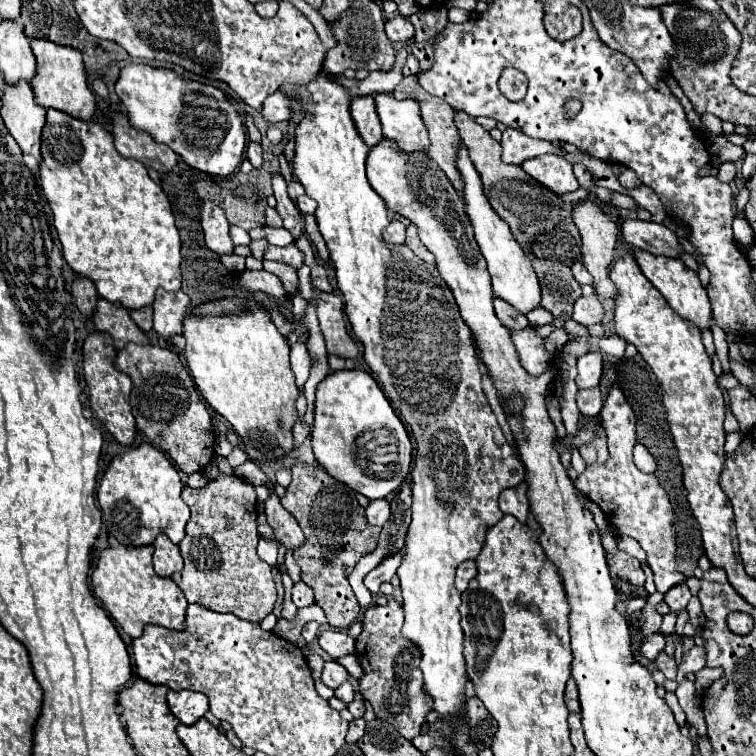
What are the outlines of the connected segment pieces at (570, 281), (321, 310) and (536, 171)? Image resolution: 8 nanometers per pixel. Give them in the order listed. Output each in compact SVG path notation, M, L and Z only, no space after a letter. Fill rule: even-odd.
M535 260L533 268L541 284L541 306L555 318L569 320L571 304L581 296L579 282L571 276L571 268L555 260Z
M321 292L317 300L317 316L319 326L325 336L325 346L329 354L339 354L341 358L355 358L357 344L347 332L343 302L337 294Z
M545 154L539 158L531 158L531 160L523 162L521 166L533 180L537 180L541 186L549 188L557 196L575 192L579 188L577 180L573 176L573 166L561 156Z

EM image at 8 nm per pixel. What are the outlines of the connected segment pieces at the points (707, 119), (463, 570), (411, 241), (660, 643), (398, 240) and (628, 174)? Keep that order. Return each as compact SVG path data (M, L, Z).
M704 113L700 115L700 118L706 130L710 132L711 135L713 136L722 135L723 133L722 128L721 128L722 121L719 120L719 118L709 113Z
M467 560L467 562L459 564L457 576L455 576L455 586L457 586L457 590L459 590L459 592L465 592L469 580L473 580L475 576L477 576L477 566L475 566L473 560Z
M409 224L407 226L407 242L405 242L419 258L423 258L425 262L435 262L435 256L419 242L419 238L417 238L417 226L415 224Z
M657 632L657 634L653 634L653 636L649 636L643 644L641 644L641 648L639 648L639 652L647 658L647 660L655 660L655 654L659 652L659 650L663 650L665 648L665 640L663 640L663 634L661 632Z
M393 220L393 222L385 228L383 238L385 238L385 242L389 242L389 244L403 244L403 242L405 242L405 224Z
M623 168L621 170L621 174L619 174L619 182L621 182L621 186L623 188L637 188L637 186L641 186L641 180L635 176L635 172L631 172L629 168Z

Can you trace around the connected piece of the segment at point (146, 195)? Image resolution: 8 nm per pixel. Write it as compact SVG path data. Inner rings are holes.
M47 110L47 122L41 134L41 158L41 186L53 212L63 256L77 276L89 278L101 298L121 302L127 310L151 306L157 288L181 290L181 240L171 204L141 162L123 158L115 150L113 136L101 124L81 122L59 110Z

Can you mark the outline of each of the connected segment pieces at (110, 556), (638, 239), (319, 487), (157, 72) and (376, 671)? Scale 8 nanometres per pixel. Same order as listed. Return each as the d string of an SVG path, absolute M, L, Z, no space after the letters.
M153 546L147 548L107 548L101 552L99 564L91 576L91 588L103 602L103 608L131 638L139 638L147 624L163 626L167 630L185 630L187 600L171 578L161 578L153 570Z
M625 220L621 226L621 236L631 246L637 246L641 250L647 250L657 256L667 258L679 258L683 248L679 244L679 238L657 222L641 222L641 220Z
M295 464L291 468L293 480L281 504L299 522L305 544L295 548L295 560L301 566L301 580L313 588L315 602L323 608L329 626L349 628L361 614L361 606L347 582L349 572L359 562L359 558L371 548L381 532L379 526L371 526L365 520L365 510L359 506L355 492L331 478L323 468L309 464Z
M127 64L115 84L131 124L151 134L155 142L167 144L185 164L211 176L231 176L243 160L245 130L241 116L217 88L201 88L167 68Z
M393 598L385 606L369 606L363 614L361 624L363 624L363 632L355 640L355 656L363 668L363 676L359 678L359 692L373 706L379 720L389 722L391 726L395 726L399 730L401 736L405 736L407 740L413 740L421 732L421 726L423 726L427 714L433 710L433 698L423 690L423 676L419 670L421 652L411 640L407 640L401 634L403 608Z

